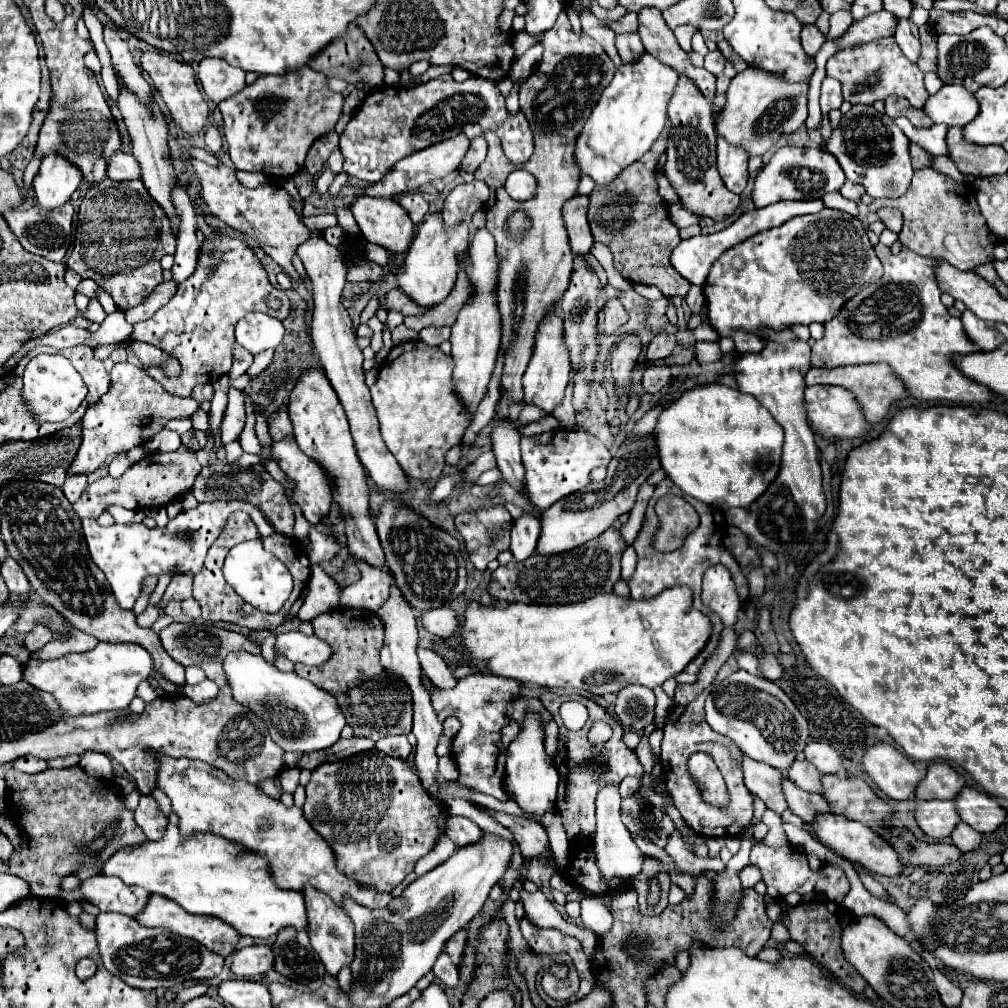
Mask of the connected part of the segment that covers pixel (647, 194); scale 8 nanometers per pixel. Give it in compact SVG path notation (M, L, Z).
M670 120L666 122L666 128L654 142L652 150L628 166L610 186L594 188L590 194L588 222L594 240L604 242L612 250L614 266L628 282L656 286L666 298L684 298L690 290L690 282L686 282L670 264L670 254L674 246L680 244L678 228L668 220L668 204L658 196L656 188L656 162L658 156L666 150L668 130Z

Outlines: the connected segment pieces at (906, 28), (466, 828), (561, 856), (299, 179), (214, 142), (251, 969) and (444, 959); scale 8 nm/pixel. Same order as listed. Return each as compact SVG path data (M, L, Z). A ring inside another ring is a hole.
M900 18L894 38L896 38L900 50L906 54L906 58L916 64L918 58L920 58L920 40L910 34L910 24L908 24L906 18Z
M448 816L448 830L444 830L456 846L466 846L476 842L482 836L482 830L478 824L464 816Z
M556 808L548 810L548 814L544 814L544 818L540 818L540 824L544 826L544 830L548 834L550 850L556 856L556 860L566 862L566 852L570 850L570 842L568 842L564 826L560 822L560 816L556 814Z
M300 170L296 176L294 176L294 182L296 182L296 188L298 188L298 194L302 200L306 200L310 196L310 192L314 190L314 176L306 170Z
M208 126L208 128L206 128L204 140L206 140L208 152L212 152L214 156L222 150L222 136L220 136L220 130L218 130L216 126Z
M248 946L232 954L230 970L238 980L264 974L274 966L274 954L268 946Z
M442 952L442 954L438 956L432 972L436 974L436 978L438 978L442 984L446 984L446 986L450 986L450 988L456 988L456 986L458 986L458 970L456 970L456 966L452 964L452 960L450 960L450 956L448 956L446 952Z

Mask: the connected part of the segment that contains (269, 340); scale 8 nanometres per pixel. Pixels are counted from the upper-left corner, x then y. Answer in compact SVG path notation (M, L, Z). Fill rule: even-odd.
M250 312L235 326L236 342L250 350L252 354L276 348L282 342L282 336L284 336L282 322L264 312Z

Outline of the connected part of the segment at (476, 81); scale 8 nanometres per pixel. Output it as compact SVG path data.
M450 74L416 86L414 90L388 86L372 92L348 122L340 136L340 152L344 156L344 172L364 180L378 182L398 160L438 144L442 140L464 134L466 138L482 136L484 130L498 132L502 148L512 162L526 162L532 156L534 142L528 120L522 112L508 116L504 96L490 80L470 76L466 82L454 82Z

